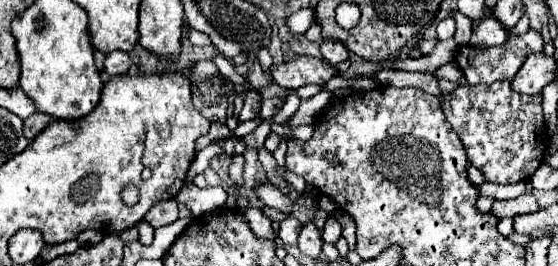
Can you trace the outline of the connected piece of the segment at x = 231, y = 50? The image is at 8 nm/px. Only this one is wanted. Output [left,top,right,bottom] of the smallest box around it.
[210,33,242,59]

